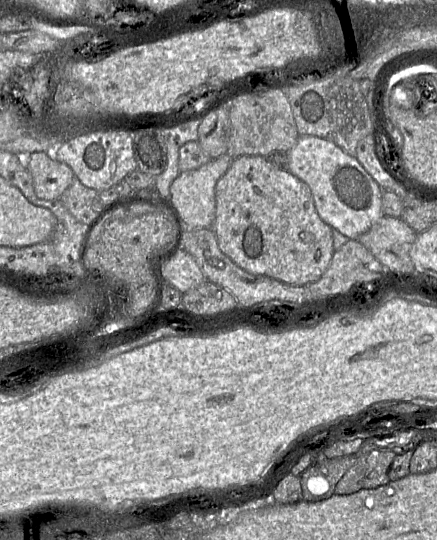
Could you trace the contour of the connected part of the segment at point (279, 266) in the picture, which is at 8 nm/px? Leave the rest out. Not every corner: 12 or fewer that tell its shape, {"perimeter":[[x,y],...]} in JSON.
{"perimeter":[[265,156],[218,180],[211,229],[242,269],[319,280],[333,228]]}

